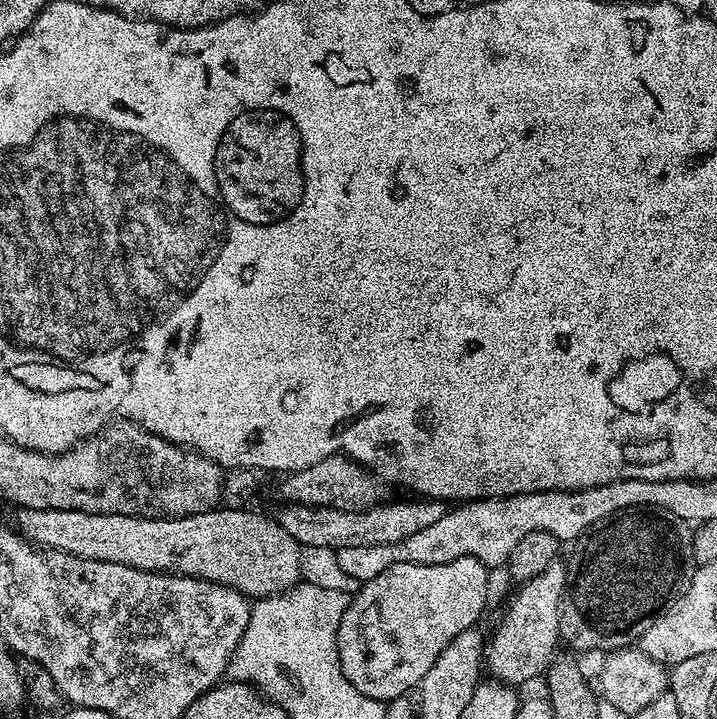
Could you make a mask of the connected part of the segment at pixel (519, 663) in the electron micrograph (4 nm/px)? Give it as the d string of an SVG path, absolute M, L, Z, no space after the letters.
M556 559L542 570L542 574L534 574L523 581L516 592L516 597L508 606L496 633L490 636L486 646L486 668L493 672L495 679L501 684L521 686L535 676L543 677L548 665L557 655L556 644L560 638L560 603L566 590L567 563Z

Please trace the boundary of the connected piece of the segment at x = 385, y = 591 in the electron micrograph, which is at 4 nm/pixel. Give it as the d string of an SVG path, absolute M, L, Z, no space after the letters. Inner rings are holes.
M469 556L445 564L395 564L382 570L378 578L370 581L370 588L388 597L380 596L372 601L368 596L353 595L338 626L336 645L342 674L346 674L346 678L362 690L362 694L381 702L411 693L411 688L413 691L430 666L434 666L444 647L458 638L462 630L477 627L476 619L488 604L488 572L489 565ZM410 646L425 646L424 654L412 654L408 648Z

